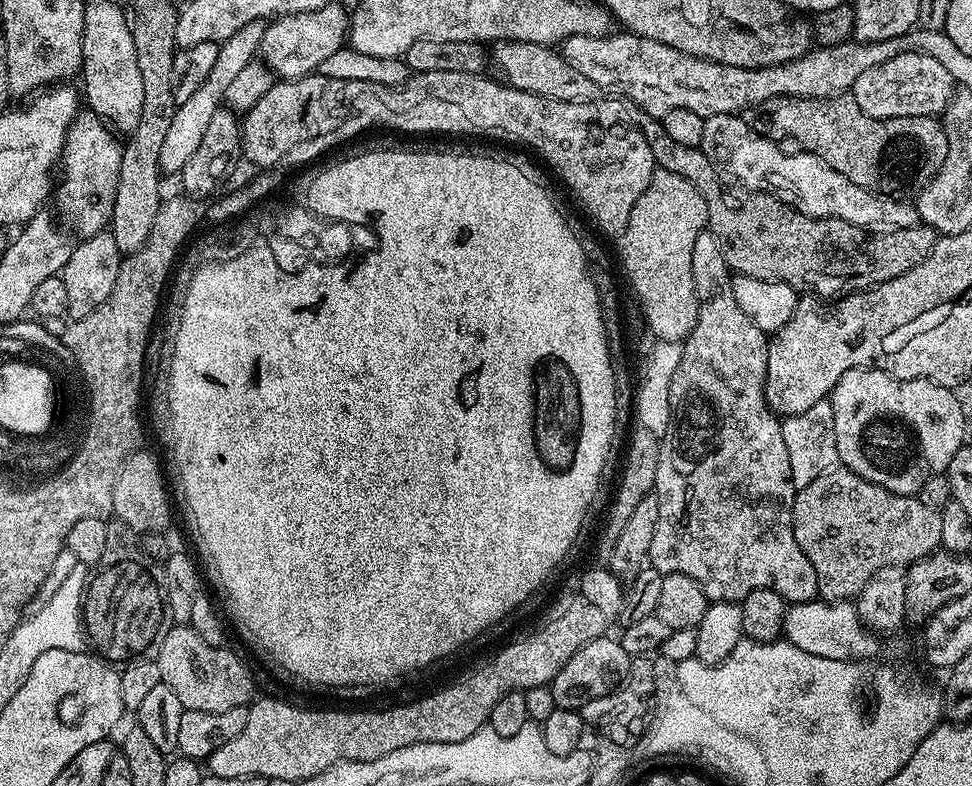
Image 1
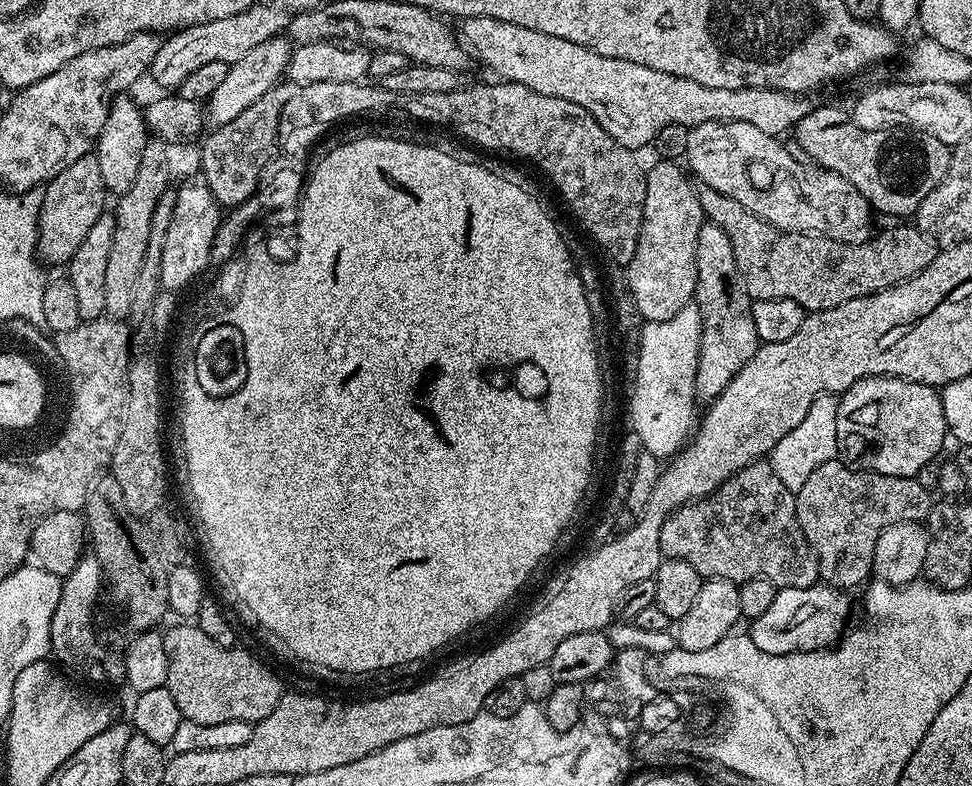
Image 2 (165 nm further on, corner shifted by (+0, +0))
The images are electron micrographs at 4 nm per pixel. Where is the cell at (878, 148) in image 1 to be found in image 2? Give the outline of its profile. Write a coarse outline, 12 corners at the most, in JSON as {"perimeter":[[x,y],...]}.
{"perimeter":[[813,107],[794,139],[877,213],[911,217],[952,148]]}

